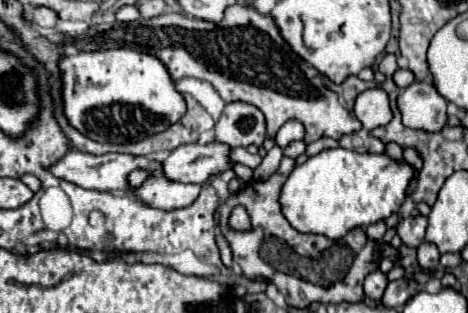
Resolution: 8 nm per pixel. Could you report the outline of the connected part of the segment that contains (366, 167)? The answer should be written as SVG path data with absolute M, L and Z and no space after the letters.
M343 147L327 149L291 171L281 189L281 211L289 217L291 227L301 233L341 239L355 227L367 227L397 213L407 197L411 179L417 177L419 171L405 159L395 161L385 153L357 153Z

